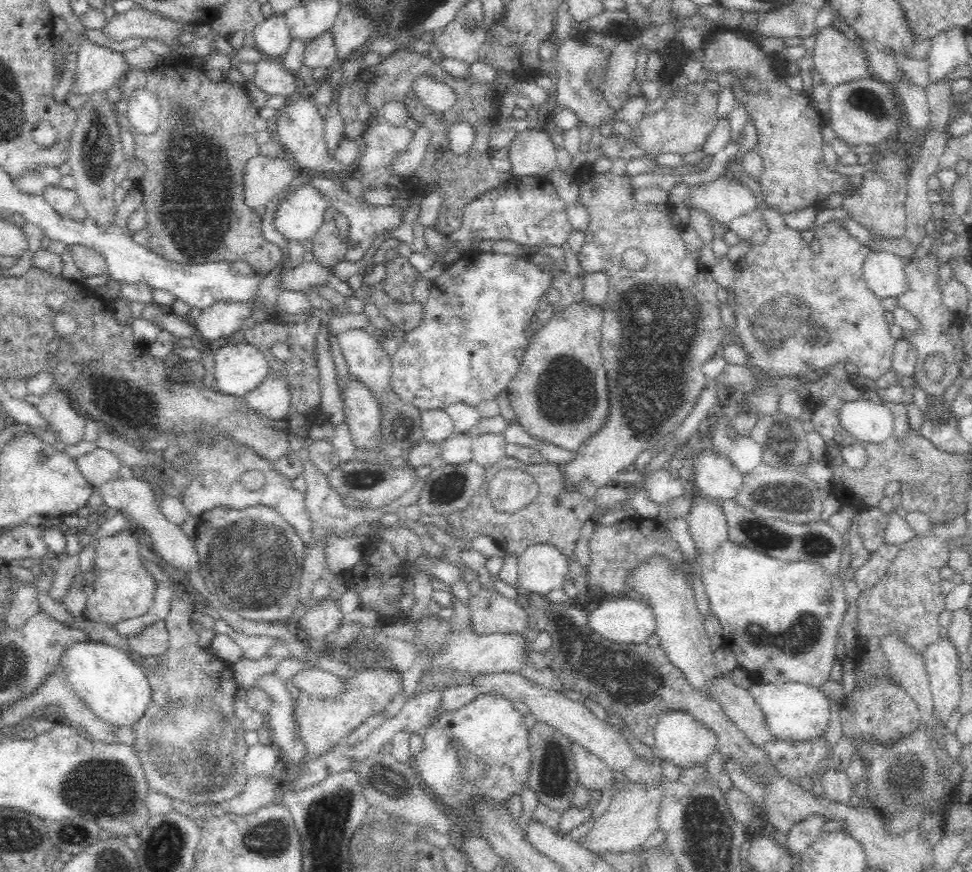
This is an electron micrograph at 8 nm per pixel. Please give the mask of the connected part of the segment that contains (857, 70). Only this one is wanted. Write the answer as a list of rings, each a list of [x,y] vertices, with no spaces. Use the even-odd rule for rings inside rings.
[[[833,26],[822,30],[816,36],[815,46],[810,57],[814,59],[813,67],[822,78],[822,82],[829,87],[871,77],[866,55],[864,55],[862,48],[857,42],[850,41],[843,32],[839,32]]]

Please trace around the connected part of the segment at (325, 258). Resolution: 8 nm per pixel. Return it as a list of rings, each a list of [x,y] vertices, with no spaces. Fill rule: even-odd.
[[[334,218],[323,221],[317,235],[311,239],[311,252],[314,258],[328,268],[334,268],[336,264],[346,258],[349,248],[349,237],[341,236],[341,229]]]

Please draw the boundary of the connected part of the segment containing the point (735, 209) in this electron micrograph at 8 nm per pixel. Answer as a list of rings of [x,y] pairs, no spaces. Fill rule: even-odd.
[[[718,178],[714,183],[688,191],[686,208],[710,213],[715,222],[728,226],[734,219],[760,208],[754,194],[733,180]]]

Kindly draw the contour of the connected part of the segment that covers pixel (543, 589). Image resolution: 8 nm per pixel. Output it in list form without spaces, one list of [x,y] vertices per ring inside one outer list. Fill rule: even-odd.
[[[534,544],[530,546],[522,557],[518,557],[518,586],[526,592],[546,595],[551,591],[563,588],[568,581],[569,567],[566,556],[552,546],[552,544]]]

